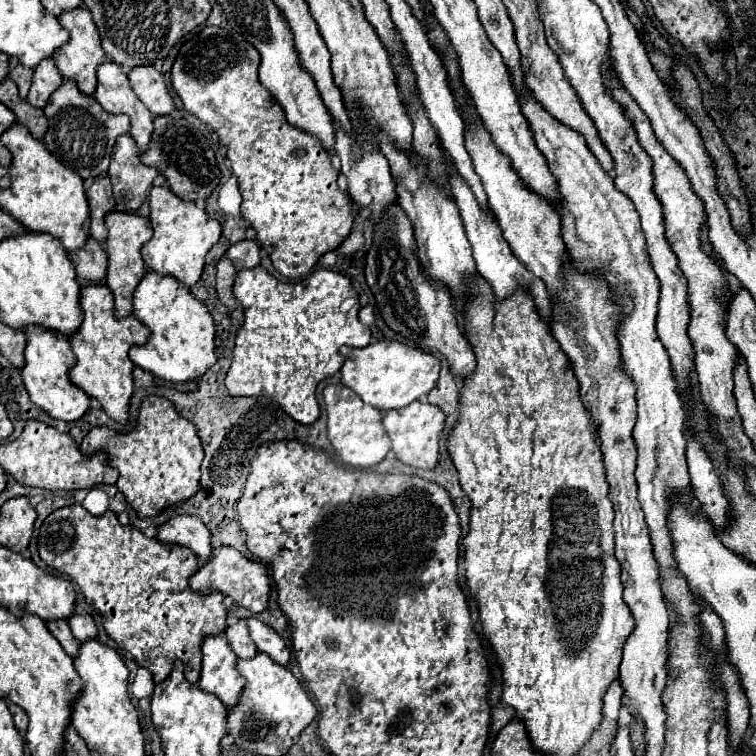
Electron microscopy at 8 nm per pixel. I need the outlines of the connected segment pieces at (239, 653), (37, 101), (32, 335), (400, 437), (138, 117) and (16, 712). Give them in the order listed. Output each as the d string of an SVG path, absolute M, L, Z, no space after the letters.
M238 621L234 625L228 625L224 635L228 637L228 643L230 643L230 647L238 659L252 659L252 655L258 653L256 645L252 643L252 639L248 635L246 621Z
M44 59L44 63L40 63L34 69L34 79L32 79L32 87L28 93L28 103L42 109L48 103L52 91L56 91L56 87L60 87L62 81L64 81L64 77L58 73L54 59Z
M28 327L24 333L28 345L24 351L26 365L22 369L22 379L30 393L30 399L54 419L78 421L88 411L90 397L80 387L76 387L68 377L72 363L76 363L76 357L72 355L72 347L68 347L68 339L62 333L44 327Z
M414 401L404 409L386 411L382 423L392 441L392 451L396 453L396 457L402 463L420 467L420 469L434 469L434 465L438 461L438 441L440 441L440 433L444 429L444 413L436 405Z
M104 63L98 67L98 89L94 93L96 101L114 115L128 115L132 119L132 131L136 145L140 151L148 149L152 135L152 113L140 103L132 85L128 81L128 73L122 75L122 69L116 63Z
M8 703L8 709L10 709L12 717L14 717L16 729L24 735L24 733L26 733L26 727L28 727L28 715L26 715L18 705L14 705L14 703Z

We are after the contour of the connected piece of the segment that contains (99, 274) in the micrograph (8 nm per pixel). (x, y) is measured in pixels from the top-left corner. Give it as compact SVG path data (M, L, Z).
M90 237L82 249L70 251L68 257L78 273L80 285L86 287L94 283L104 283L104 271L108 267L108 259L100 243L96 243L96 239Z

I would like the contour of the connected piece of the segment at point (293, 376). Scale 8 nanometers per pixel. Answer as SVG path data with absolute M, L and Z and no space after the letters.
M264 267L244 269L238 273L234 281L234 295L242 303L246 321L236 333L234 359L226 377L226 387L232 397L270 397L274 399L294 421L302 425L310 425L320 417L320 407L316 401L316 387L322 379L334 375L342 367L342 359L338 349L342 345L348 347L366 347L372 339L370 327L364 327L358 321L358 297L352 283L330 269L318 269L312 275L296 281L282 283L272 277Z

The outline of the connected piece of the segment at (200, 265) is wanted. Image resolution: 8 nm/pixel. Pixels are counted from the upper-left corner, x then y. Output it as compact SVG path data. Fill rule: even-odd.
M152 187L150 191L150 223L154 235L142 247L146 267L150 271L158 271L160 275L172 275L186 287L192 287L202 277L208 249L220 239L220 223L208 217L196 203L182 201L166 187Z

